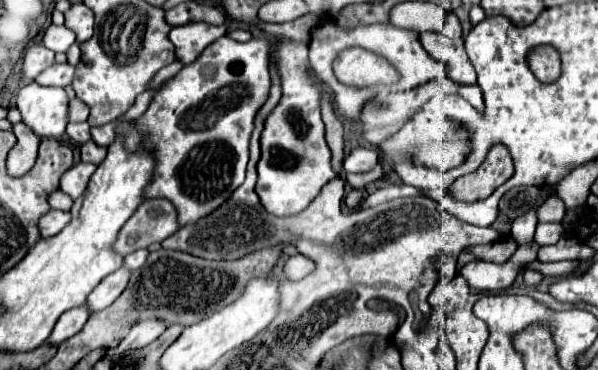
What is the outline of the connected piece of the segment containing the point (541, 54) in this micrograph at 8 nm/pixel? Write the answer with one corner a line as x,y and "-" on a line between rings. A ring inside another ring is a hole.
550,45
537,47
537,54
532,54
528,60
528,66
532,68
532,74
540,82
556,82
560,76
560,56

